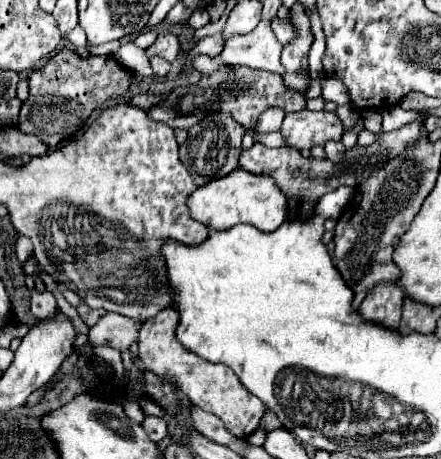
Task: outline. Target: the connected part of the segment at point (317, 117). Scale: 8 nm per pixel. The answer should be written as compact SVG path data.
M302 109L296 113L286 113L282 123L282 137L286 145L296 149L310 149L314 145L324 145L324 141L340 141L344 129L336 113Z

